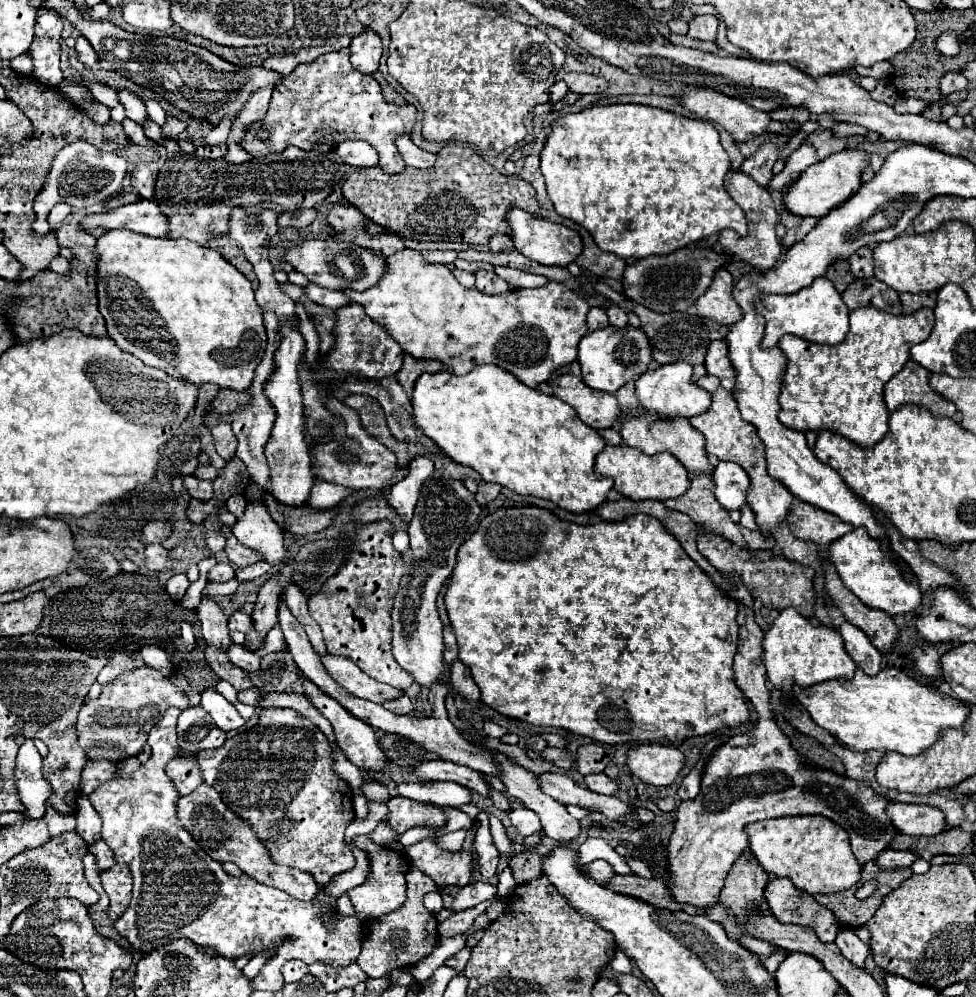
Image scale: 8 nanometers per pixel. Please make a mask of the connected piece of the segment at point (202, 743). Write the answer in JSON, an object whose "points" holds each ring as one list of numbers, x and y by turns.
{"points":[[201,706,187,708,181,712,177,722,177,736,179,748,189,752,219,748,227,740,227,734,217,730,213,720,209,720,209,714]]}

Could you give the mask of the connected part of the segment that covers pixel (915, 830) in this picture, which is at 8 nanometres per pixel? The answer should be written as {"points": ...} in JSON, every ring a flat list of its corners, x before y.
{"points":[[889,804,887,814,895,828,909,836,937,836,947,830,945,814,927,804]]}

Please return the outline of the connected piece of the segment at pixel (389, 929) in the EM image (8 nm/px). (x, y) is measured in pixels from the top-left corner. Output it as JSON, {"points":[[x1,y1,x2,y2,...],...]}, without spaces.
{"points":[[413,866,407,872,407,900,405,900,405,904,395,912,389,912,385,916,379,916,379,918,367,922,369,934,363,940,357,964,371,978,381,978,381,976,385,976,385,972,389,972,393,968,411,968,419,960,429,956,429,952,437,944,437,918,431,912,427,912,427,908,423,906,423,896,427,892,433,892,435,888,437,888,435,882]]}

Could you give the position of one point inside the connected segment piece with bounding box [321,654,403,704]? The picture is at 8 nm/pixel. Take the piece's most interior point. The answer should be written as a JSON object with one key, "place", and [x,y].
{"place":[344,671]}

